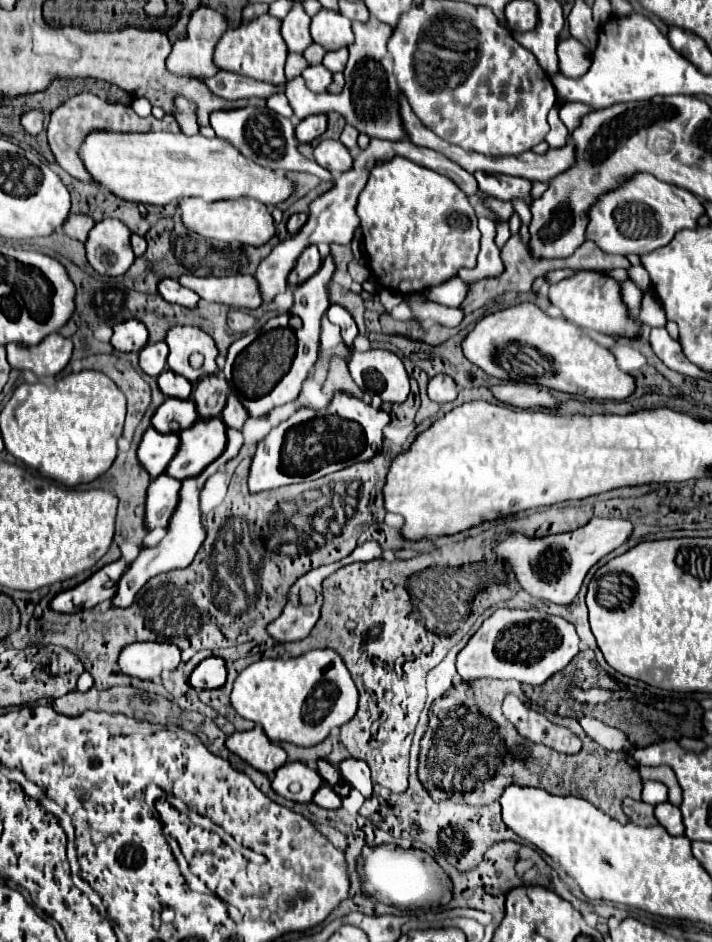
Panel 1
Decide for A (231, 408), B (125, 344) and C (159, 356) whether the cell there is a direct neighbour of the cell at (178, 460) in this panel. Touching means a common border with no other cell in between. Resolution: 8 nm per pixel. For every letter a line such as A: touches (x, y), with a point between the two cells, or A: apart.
A: touches (222, 421)
B: apart
C: apart

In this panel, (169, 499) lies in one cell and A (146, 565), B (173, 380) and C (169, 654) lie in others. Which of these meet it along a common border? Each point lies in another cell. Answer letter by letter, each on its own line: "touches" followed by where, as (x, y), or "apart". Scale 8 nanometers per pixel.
A: touches (176, 505)
B: apart
C: apart

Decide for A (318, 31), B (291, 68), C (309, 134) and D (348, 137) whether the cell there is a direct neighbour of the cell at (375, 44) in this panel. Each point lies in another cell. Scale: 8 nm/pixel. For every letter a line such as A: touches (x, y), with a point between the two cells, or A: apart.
A: touches (352, 33)
B: touches (293, 77)
C: touches (311, 115)
D: touches (354, 127)

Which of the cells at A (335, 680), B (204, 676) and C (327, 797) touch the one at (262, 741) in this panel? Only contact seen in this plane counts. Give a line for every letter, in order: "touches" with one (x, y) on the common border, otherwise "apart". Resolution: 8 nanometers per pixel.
A: touches (267, 735)
B: apart
C: apart

